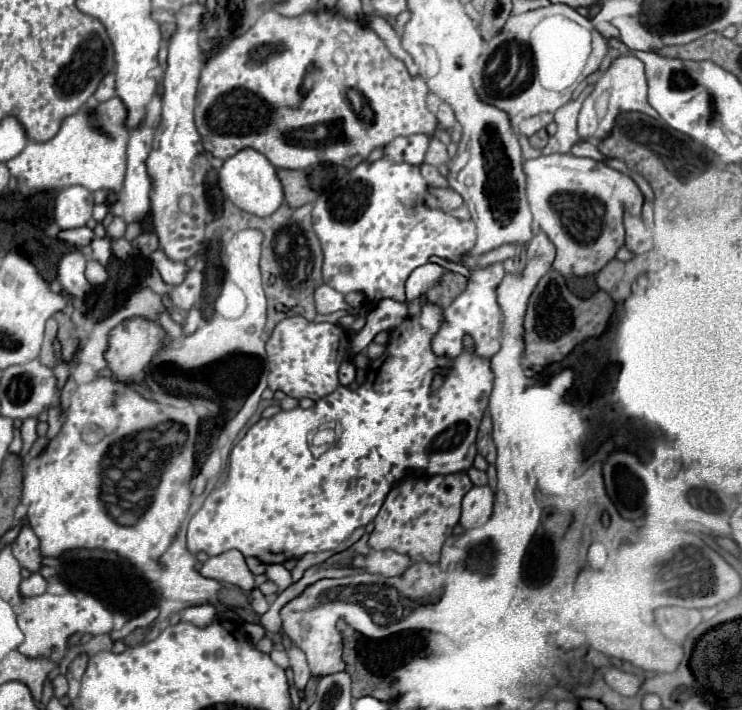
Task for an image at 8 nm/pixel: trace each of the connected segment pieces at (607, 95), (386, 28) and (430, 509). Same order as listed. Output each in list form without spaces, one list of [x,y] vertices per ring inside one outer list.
[[[620,56],[612,62],[612,66],[600,76],[600,80],[594,84],[592,94],[584,100],[582,112],[578,116],[578,136],[580,140],[604,140],[610,136],[616,116],[622,112],[642,112],[650,118],[660,118],[658,112],[648,104],[646,100],[646,76],[644,76],[644,64],[636,56]]]
[[[368,16],[366,20],[368,20],[370,28],[384,40],[384,44],[388,46],[388,50],[390,50],[398,60],[402,60],[402,62],[406,64],[410,76],[418,76],[418,68],[416,68],[414,60],[404,52],[404,48],[402,48],[402,44],[400,44],[400,38],[398,38],[396,32],[392,30],[392,26],[390,26],[384,18],[380,18],[380,16]]]
[[[466,472],[430,476],[430,478],[406,478],[386,498],[380,514],[374,520],[374,532],[370,534],[370,548],[394,550],[408,554],[412,562],[438,562],[444,540],[452,534],[452,528],[460,520],[460,502],[472,488]]]

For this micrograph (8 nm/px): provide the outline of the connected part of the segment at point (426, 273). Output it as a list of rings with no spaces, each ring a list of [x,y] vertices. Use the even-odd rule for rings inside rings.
[[[424,264],[420,268],[416,268],[408,282],[406,282],[406,298],[414,300],[418,296],[422,296],[428,288],[432,288],[434,284],[438,284],[440,276],[442,276],[442,268],[438,264]]]

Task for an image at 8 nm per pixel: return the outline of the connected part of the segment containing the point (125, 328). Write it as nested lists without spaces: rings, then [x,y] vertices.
[[[132,318],[120,326],[116,326],[110,332],[110,348],[106,350],[106,360],[110,370],[114,372],[114,380],[116,382],[126,382],[126,380],[134,380],[136,376],[144,376],[144,368],[148,366],[148,362],[152,360],[152,356],[162,348],[162,338],[166,336],[166,332],[144,320],[144,318]]]

